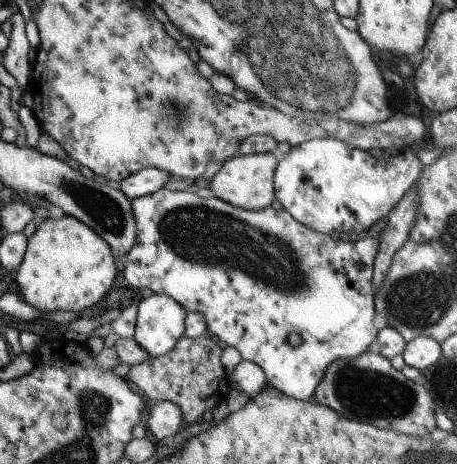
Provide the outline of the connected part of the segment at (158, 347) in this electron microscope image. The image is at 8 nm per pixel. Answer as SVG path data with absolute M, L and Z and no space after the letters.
M153 294L138 305L134 340L151 358L169 353L186 332L187 311L173 297Z

